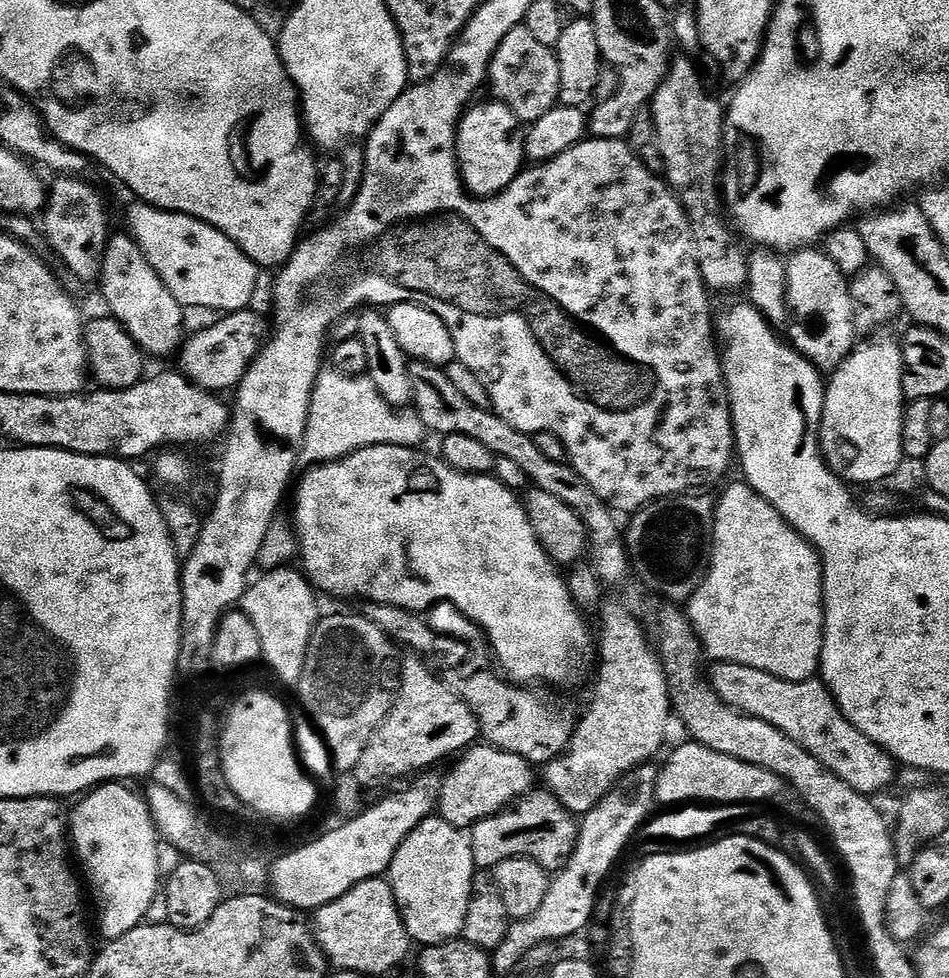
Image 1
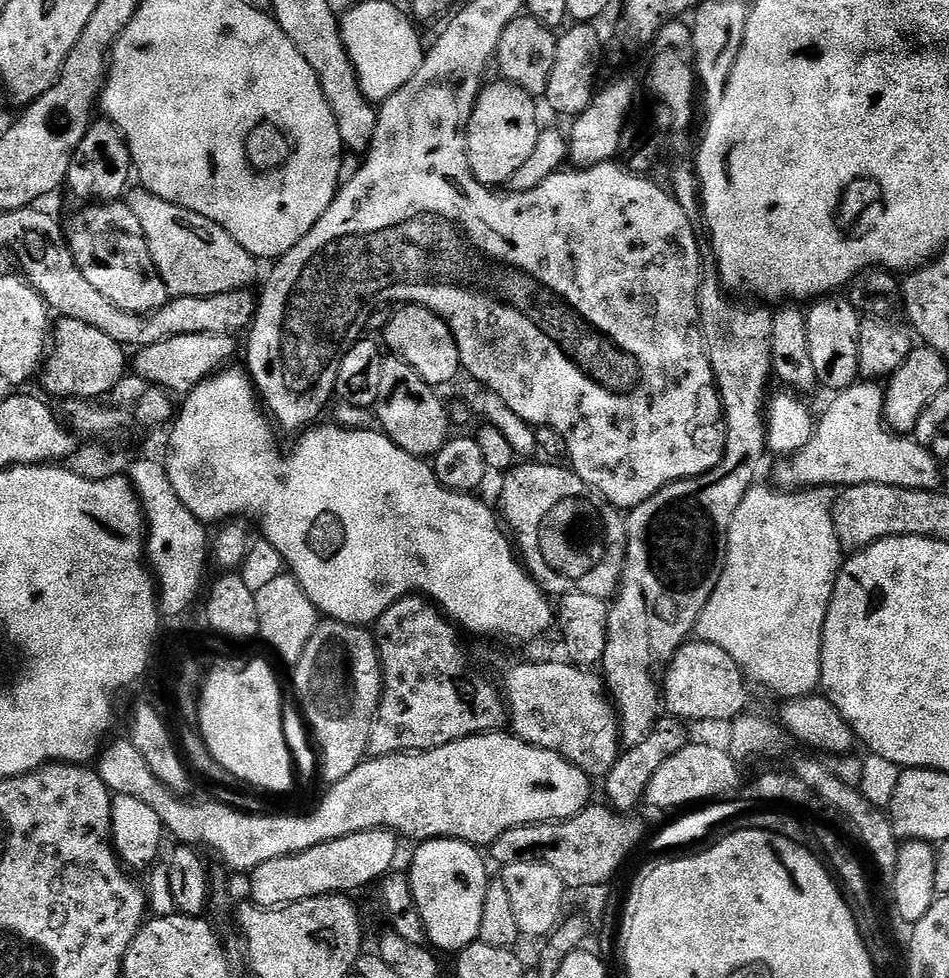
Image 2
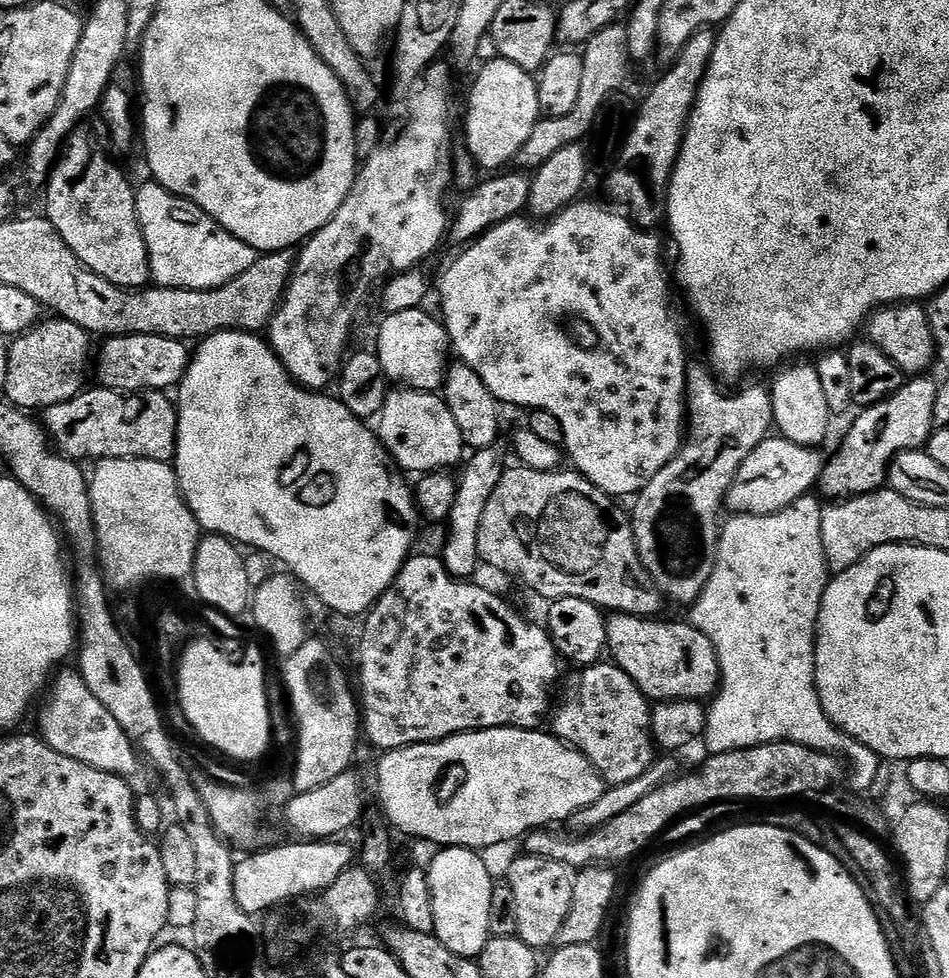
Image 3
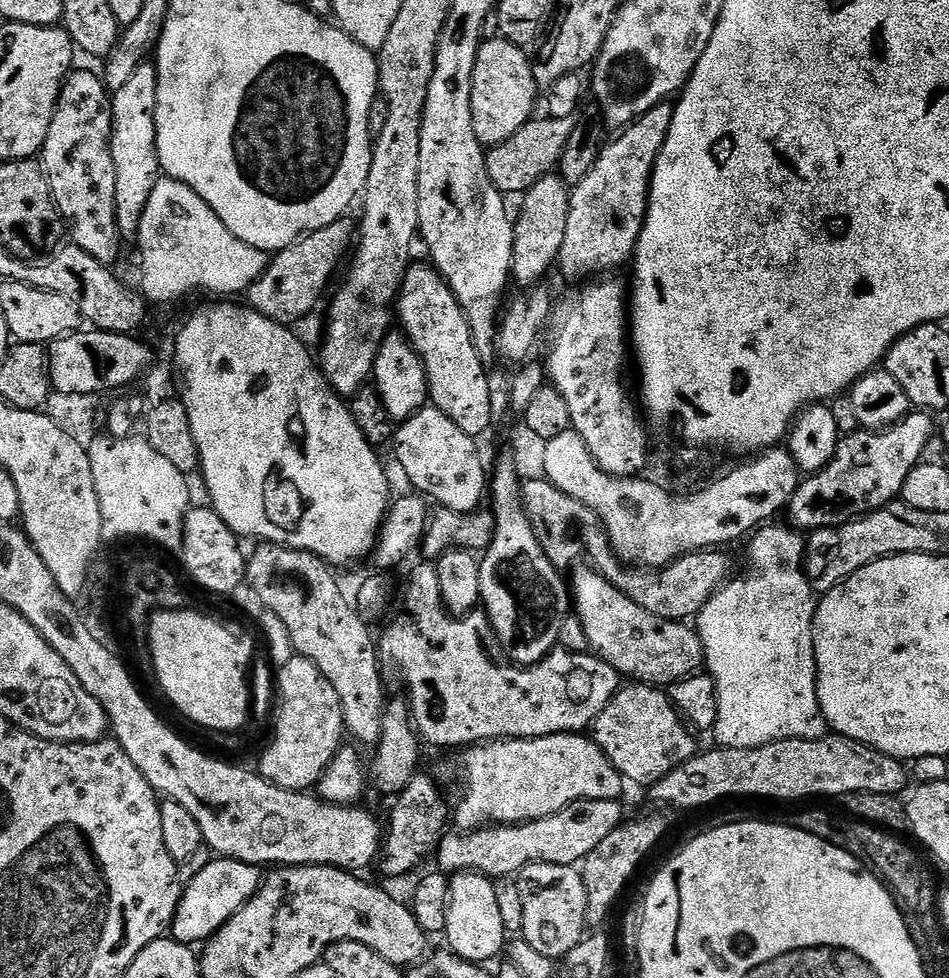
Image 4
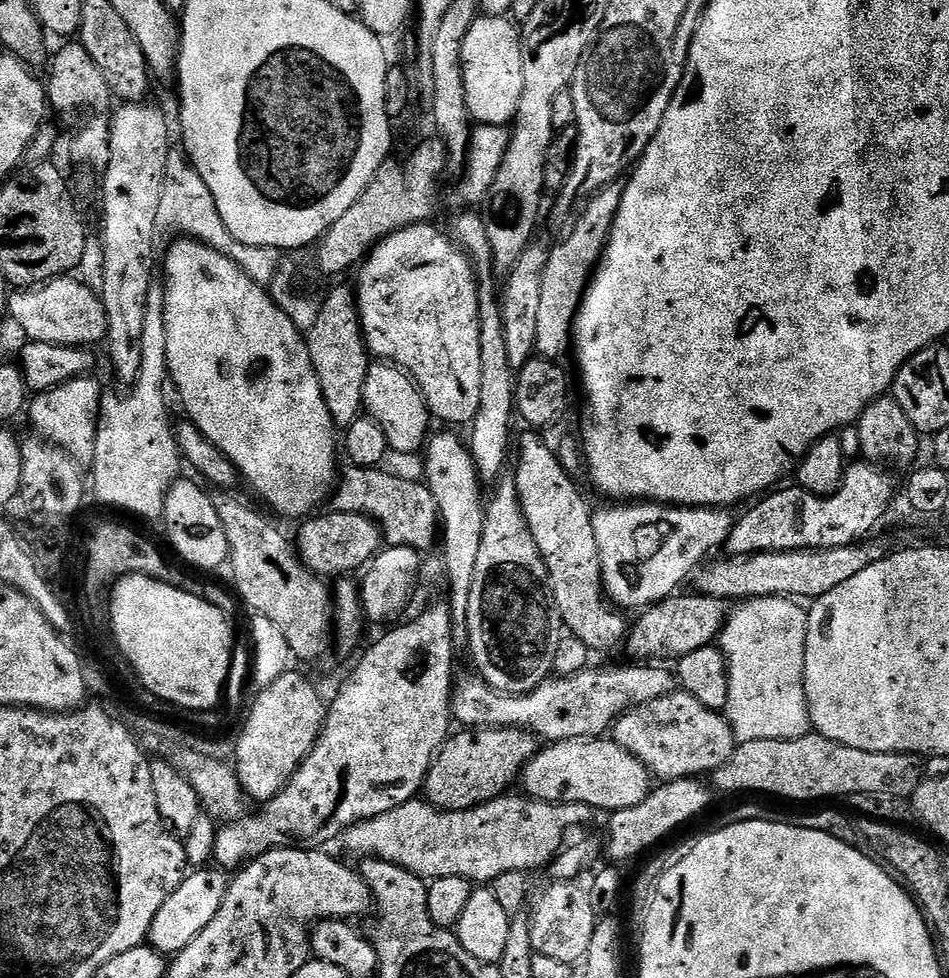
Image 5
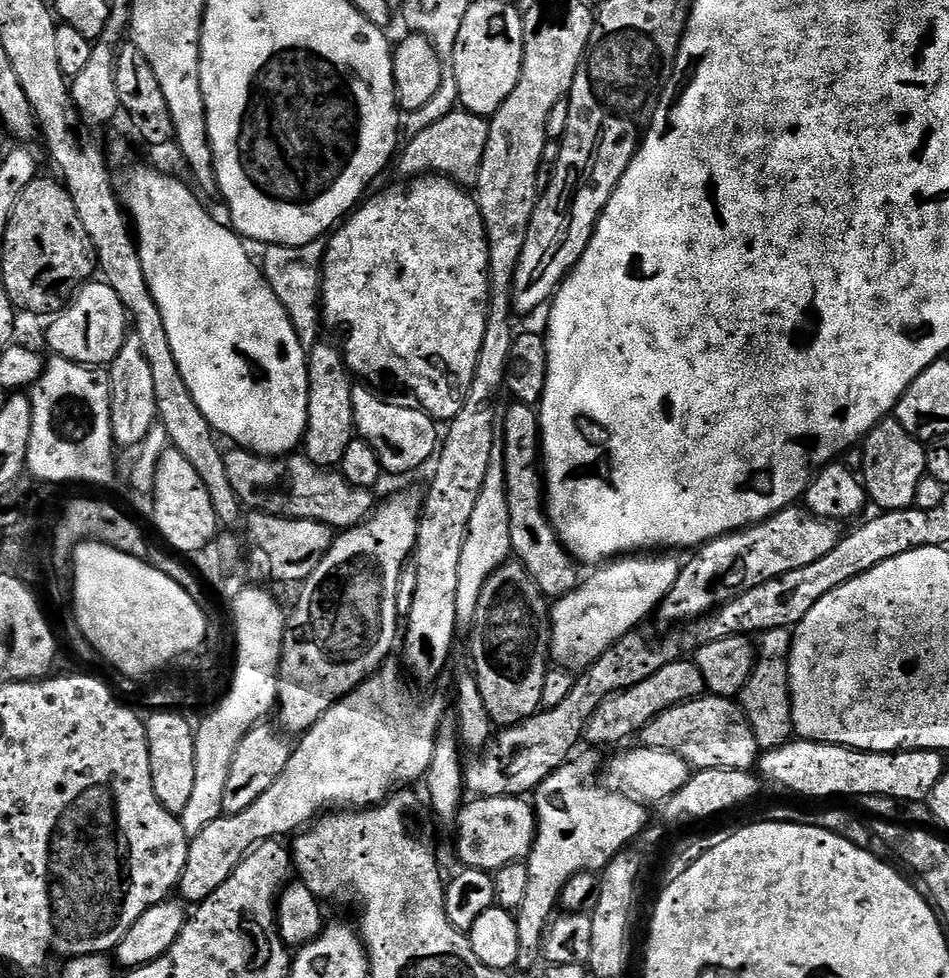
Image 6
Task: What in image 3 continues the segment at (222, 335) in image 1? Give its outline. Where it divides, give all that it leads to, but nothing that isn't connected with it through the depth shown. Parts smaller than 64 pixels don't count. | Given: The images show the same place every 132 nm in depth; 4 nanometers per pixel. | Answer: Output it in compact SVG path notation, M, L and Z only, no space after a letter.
M110 336L99 345L98 355L94 360L94 372L99 387L110 388L114 392L125 394L143 394L149 390L172 390L179 385L190 363L190 348L185 341L166 338L165 336Z

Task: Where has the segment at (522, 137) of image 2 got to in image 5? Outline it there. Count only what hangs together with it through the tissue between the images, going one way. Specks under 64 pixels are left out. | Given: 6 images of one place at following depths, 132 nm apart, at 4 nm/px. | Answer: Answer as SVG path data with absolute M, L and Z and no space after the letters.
M483 14L477 16L475 22L470 26L470 31L466 33L466 42L462 42L462 74L464 75L464 93L466 94L466 104L468 115L476 124L503 124L511 125L516 119L518 102L522 96L522 66L524 65L524 45L522 43L521 29L508 16L490 17Z

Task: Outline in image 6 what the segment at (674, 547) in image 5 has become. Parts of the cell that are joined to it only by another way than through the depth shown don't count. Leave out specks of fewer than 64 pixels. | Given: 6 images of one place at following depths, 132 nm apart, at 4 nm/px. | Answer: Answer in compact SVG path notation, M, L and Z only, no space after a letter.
M633 554L603 566L588 581L559 597L550 608L550 656L561 669L583 670L594 663L614 642L637 631L648 615L655 613L670 594L680 573L681 561L672 554Z

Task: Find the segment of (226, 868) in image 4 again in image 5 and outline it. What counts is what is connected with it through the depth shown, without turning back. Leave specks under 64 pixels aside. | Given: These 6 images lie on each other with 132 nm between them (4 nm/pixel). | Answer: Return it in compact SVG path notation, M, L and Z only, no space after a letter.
M208 870L193 871L196 872L193 876L192 873L185 875L178 890L170 894L166 902L162 902L162 910L158 910L150 926L147 943L165 957L171 958L176 953L186 950L186 946L190 946L190 942L194 942L194 938L198 938L198 934L202 934L206 926L210 926L214 914L218 914L218 906L222 906L222 898L226 898L229 877L220 870L204 871Z

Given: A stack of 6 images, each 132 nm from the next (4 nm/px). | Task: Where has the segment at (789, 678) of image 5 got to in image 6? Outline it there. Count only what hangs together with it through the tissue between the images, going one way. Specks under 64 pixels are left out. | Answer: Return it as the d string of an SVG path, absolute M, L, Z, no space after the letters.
M789 629L770 630L763 633L758 640L756 669L748 679L744 691L738 700L744 709L746 718L758 738L761 750L780 748L793 739L792 699L788 685L788 655L792 649L792 632Z

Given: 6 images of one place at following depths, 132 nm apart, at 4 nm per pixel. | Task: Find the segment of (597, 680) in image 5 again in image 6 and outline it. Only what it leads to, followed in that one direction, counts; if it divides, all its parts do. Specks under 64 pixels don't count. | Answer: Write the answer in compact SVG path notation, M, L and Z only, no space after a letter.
M695 659L675 660L662 666L658 674L650 674L646 682L638 682L638 686L630 686L630 690L618 692L615 696L607 696L602 706L594 710L584 731L584 740L592 744L616 744L619 740L630 739L631 736L633 739L664 710L670 710L682 702L699 700L705 692L702 670L698 670Z

